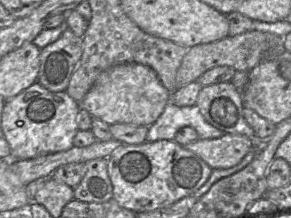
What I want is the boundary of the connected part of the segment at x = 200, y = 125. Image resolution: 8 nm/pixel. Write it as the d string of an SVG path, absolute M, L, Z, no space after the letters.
M170 101L161 116L149 126L146 141L174 140L177 132L183 127L194 128L199 139L216 139L226 134L209 124L196 104L177 106Z

